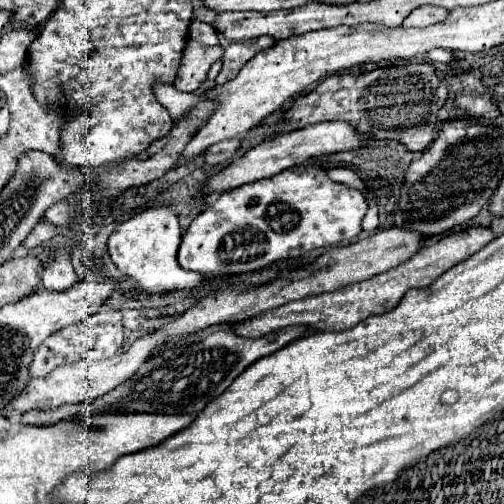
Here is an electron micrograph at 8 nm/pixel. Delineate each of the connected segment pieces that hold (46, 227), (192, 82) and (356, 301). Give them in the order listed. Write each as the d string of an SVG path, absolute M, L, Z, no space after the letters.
M42 221L42 223L38 223L38 225L34 227L34 231L30 231L28 239L26 239L22 245L24 245L26 249L34 249L34 247L42 245L44 241L50 241L52 237L56 237L56 233L58 233L58 227Z
M190 39L186 43L186 51L182 53L182 63L178 69L178 79L174 79L174 87L182 93L200 91L212 63L218 61L222 55L224 49L220 45L208 47Z
M468 227L464 231L444 235L434 245L422 247L412 258L402 265L386 271L386 273L374 275L372 279L366 279L362 283L340 287L340 289L330 291L330 293L304 297L300 301L290 301L282 307L264 311L256 317L250 317L246 321L236 323L232 327L232 331L240 337L262 337L262 335L268 335L270 331L278 331L278 329L288 327L288 325L306 325L310 331L350 329L370 315L382 315L382 313L388 313L390 309L394 309L400 303L400 299L406 295L406 291L430 287L434 283L434 279L438 279L442 273L446 273L456 263L474 255L478 249L488 245L494 237L496 235L490 229L484 229L484 227Z

